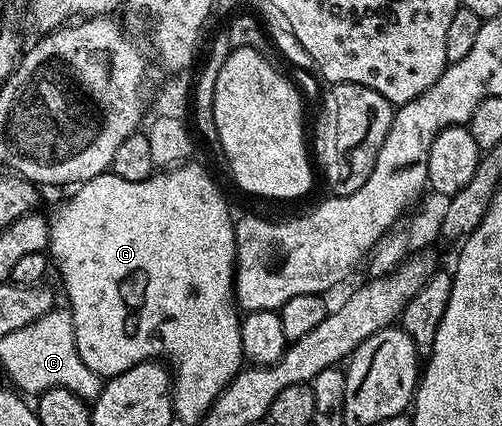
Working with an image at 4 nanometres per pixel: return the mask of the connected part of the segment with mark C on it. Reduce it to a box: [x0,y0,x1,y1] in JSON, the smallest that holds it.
[19,306,102,402]

